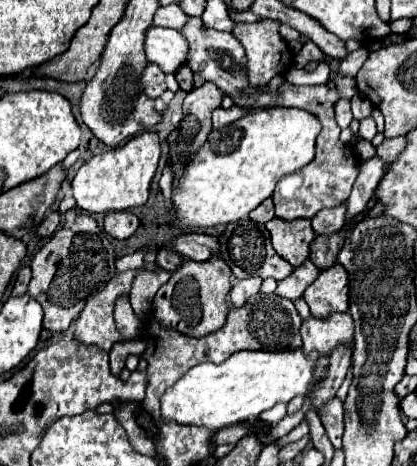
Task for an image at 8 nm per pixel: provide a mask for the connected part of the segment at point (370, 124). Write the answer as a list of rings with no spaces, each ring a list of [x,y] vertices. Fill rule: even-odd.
[[[365,118],[365,120],[361,120],[359,136],[361,136],[363,140],[373,140],[375,134],[377,134],[377,130],[375,130],[375,120],[373,120],[373,118]]]

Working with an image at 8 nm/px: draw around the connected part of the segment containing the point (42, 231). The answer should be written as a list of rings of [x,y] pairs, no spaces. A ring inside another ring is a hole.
[[[51,212],[43,222],[41,222],[41,226],[39,226],[39,236],[51,236],[57,228],[59,228],[59,224],[61,224],[61,216],[59,216],[59,212]]]

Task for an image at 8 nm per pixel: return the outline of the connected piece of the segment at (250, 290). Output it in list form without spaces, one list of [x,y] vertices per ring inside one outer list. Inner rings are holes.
[[[247,278],[247,280],[237,280],[229,292],[229,302],[233,308],[241,308],[253,294],[259,292],[261,288],[261,282],[259,278]]]

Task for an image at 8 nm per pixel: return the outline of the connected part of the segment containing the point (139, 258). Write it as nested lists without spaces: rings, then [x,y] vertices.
[[[138,250],[133,254],[118,258],[115,262],[115,274],[126,272],[127,270],[135,270],[141,268],[144,263],[144,255],[146,252],[147,251]]]

